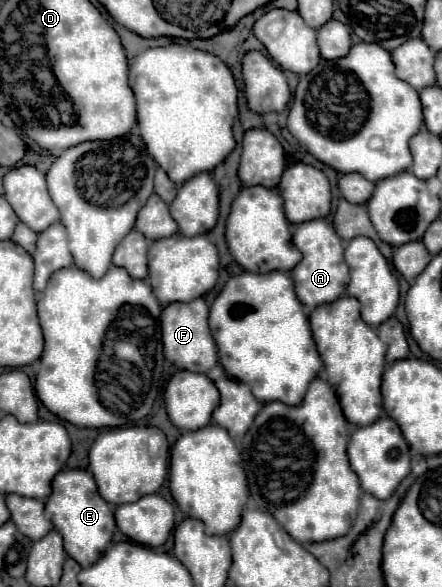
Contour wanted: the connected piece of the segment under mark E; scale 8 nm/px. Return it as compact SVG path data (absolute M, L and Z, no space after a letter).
M63 469L55 475L53 493L49 501L45 503L45 517L51 519L57 531L61 531L65 541L65 551L81 565L89 567L101 559L107 545L111 543L111 537L115 533L115 517L113 507L99 495L97 483L93 475L85 469Z

